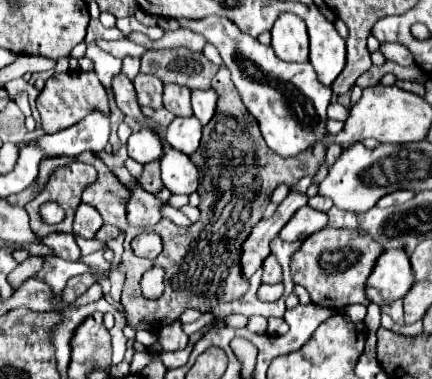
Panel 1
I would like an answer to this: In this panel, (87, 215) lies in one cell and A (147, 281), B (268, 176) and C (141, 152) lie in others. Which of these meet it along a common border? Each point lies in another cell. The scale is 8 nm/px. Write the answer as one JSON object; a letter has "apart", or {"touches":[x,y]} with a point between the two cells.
{"A":"apart","B":{"touches":[95,209]},"C":"apart"}

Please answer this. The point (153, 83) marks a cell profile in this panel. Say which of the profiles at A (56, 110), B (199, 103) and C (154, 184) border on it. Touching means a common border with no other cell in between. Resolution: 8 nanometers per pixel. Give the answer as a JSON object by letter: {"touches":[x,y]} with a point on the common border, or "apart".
{"A":"apart","B":"apart","C":"apart"}

